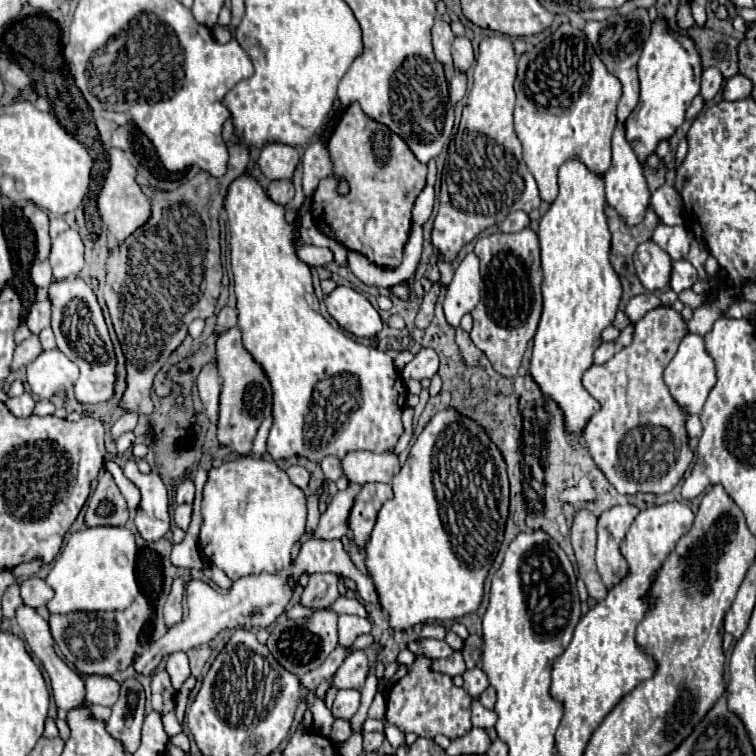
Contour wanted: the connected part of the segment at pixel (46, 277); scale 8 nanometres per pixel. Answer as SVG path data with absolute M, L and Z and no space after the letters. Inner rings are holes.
M48 259L44 261L36 261L30 269L30 277L34 281L36 287L48 287L52 283L52 269L50 269L50 263Z

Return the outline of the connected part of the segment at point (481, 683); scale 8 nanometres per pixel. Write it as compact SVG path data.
M478 667L468 669L462 677L464 677L464 689L466 689L474 699L478 699L478 697L482 695L482 691L490 685L490 683L488 683L488 677L486 677L484 671L478 669Z

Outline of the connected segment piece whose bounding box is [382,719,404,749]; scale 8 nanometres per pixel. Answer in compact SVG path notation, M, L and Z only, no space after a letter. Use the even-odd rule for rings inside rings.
M382 719L382 723L384 723L384 733L386 733L386 739L390 741L390 745L396 749L398 745L402 745L404 743L404 733L398 729L398 727L394 727L392 723L388 723L386 719Z

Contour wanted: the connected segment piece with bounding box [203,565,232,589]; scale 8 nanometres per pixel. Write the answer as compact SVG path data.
M206 565L203 569L204 575L219 587L229 589L232 586L232 580L216 566Z

